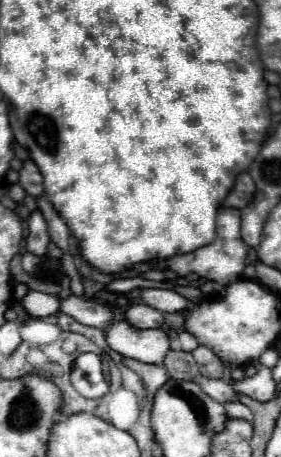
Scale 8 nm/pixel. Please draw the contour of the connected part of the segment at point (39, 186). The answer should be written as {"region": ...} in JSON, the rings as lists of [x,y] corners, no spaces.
{"region":[[[25,161],[23,169],[19,173],[19,183],[35,199],[39,199],[43,195],[43,175],[39,173],[39,169],[33,161]]]}

